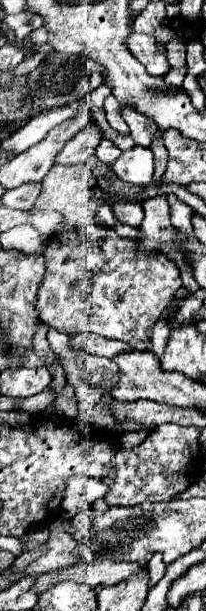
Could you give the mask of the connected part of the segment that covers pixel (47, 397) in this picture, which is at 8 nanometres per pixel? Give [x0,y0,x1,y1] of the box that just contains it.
[20,387,54,413]

